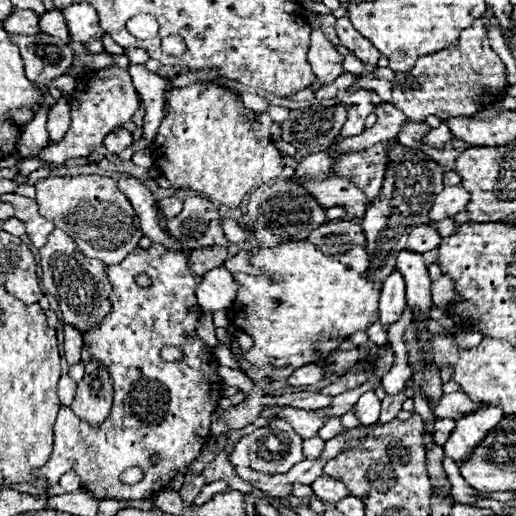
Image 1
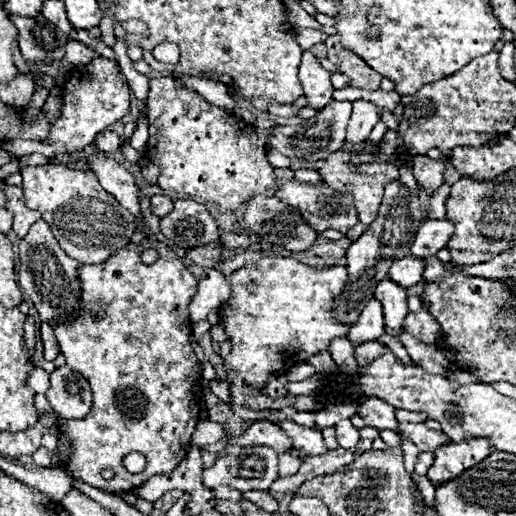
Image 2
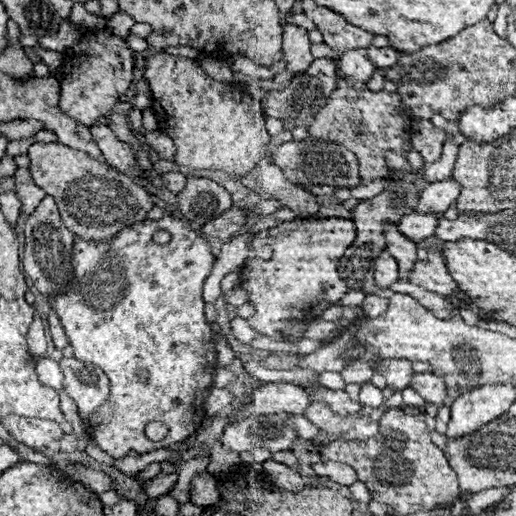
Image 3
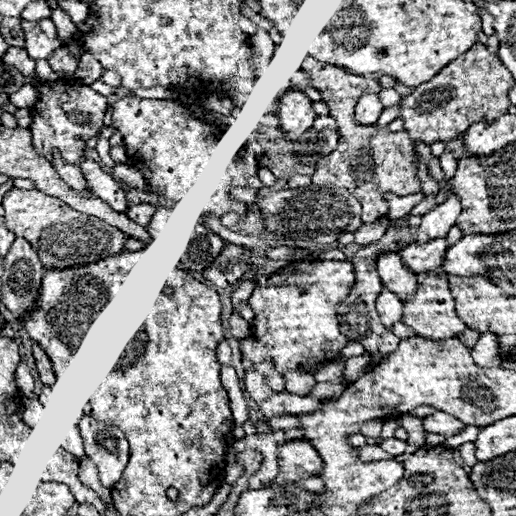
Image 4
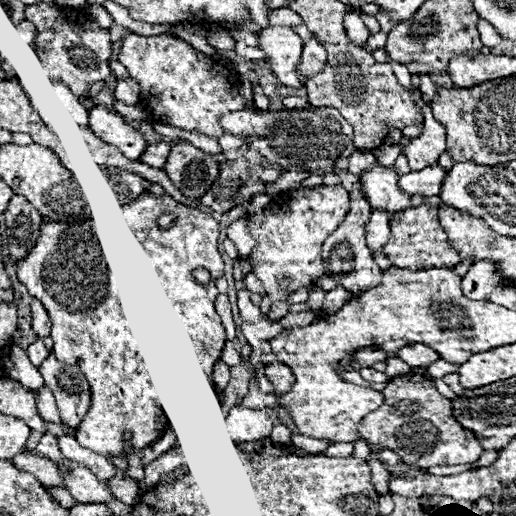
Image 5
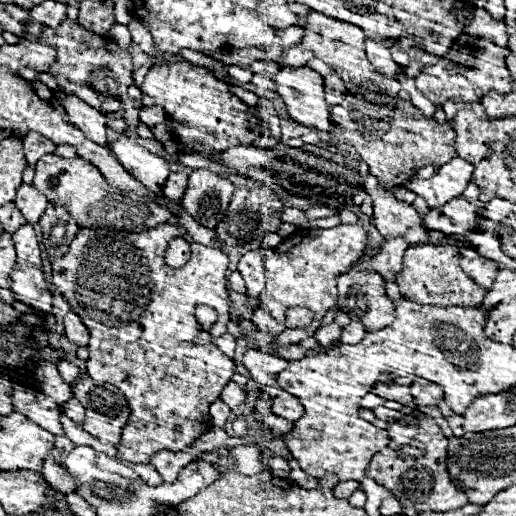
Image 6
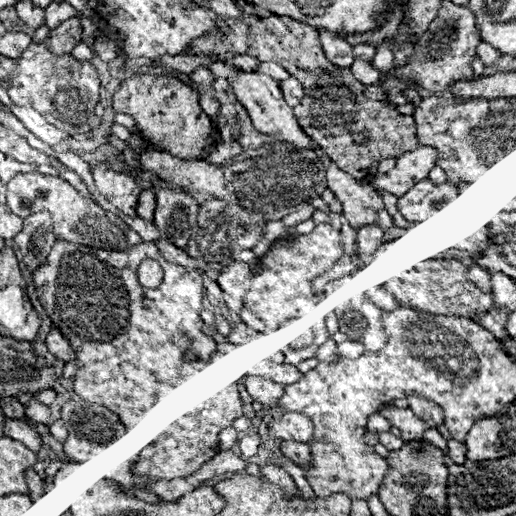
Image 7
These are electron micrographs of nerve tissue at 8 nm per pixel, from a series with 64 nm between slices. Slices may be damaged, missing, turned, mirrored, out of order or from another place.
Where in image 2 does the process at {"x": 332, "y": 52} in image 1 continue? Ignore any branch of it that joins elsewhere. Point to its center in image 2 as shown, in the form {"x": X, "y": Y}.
{"x": 319, "y": 92}

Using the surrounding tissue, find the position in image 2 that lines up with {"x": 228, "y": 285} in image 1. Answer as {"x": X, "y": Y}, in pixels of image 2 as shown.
{"x": 213, "y": 291}

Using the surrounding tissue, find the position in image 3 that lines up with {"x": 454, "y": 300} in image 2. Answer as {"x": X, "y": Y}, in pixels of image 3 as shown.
{"x": 462, "y": 256}

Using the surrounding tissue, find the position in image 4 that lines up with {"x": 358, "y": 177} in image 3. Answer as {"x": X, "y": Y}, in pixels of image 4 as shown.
{"x": 358, "y": 222}

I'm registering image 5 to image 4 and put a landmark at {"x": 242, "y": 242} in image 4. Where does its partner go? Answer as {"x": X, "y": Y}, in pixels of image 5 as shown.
{"x": 240, "y": 170}

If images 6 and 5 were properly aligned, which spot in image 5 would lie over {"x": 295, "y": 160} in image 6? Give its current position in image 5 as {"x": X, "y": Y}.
{"x": 280, "y": 121}

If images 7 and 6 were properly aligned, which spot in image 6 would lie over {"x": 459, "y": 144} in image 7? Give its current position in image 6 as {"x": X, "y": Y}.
{"x": 496, "y": 155}

